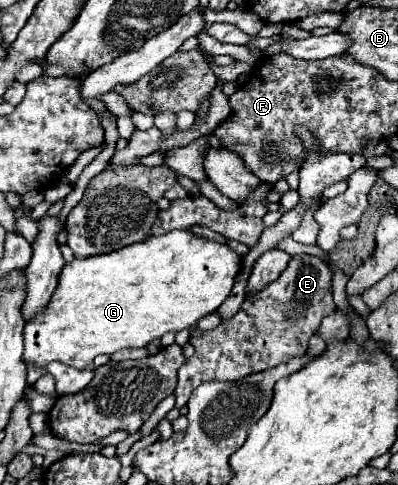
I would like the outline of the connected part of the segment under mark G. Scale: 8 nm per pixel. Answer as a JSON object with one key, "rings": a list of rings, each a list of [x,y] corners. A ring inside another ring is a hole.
{"rings":[[[174,230],[162,236],[150,236],[144,242],[130,244],[110,254],[74,258],[60,276],[58,286],[48,306],[24,326],[24,356],[26,366],[44,368],[58,360],[78,370],[90,368],[98,354],[114,354],[122,348],[144,348],[150,340],[166,332],[178,332],[196,326],[200,318],[214,312],[230,294],[240,268],[240,256],[226,244],[202,240],[188,230]]]}

